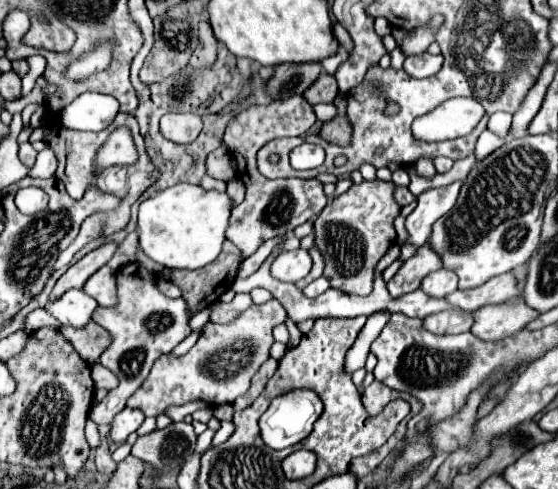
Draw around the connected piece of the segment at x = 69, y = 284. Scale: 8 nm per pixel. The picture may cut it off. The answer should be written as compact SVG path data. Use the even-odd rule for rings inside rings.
M105 243L101 245L99 249L95 251L89 251L83 259L79 259L75 265L71 265L63 277L59 277L59 281L55 283L53 291L51 291L51 297L49 299L57 299L59 295L63 295L67 289L81 289L83 283L103 265L109 263L109 259L113 257L113 253L117 251L117 243Z

